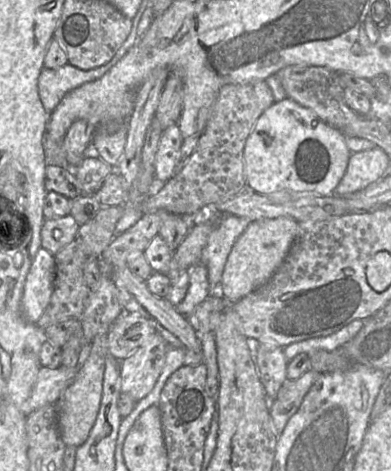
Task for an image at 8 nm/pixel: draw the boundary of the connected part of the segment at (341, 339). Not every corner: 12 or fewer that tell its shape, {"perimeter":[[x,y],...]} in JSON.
{"perimeter":[[364,320],[330,335],[282,347],[290,361],[314,350],[334,351],[354,338]]}

